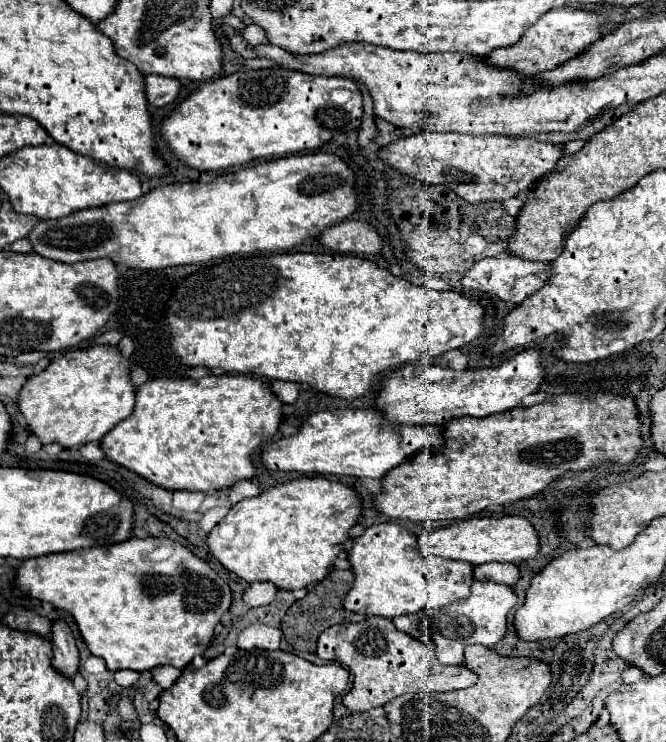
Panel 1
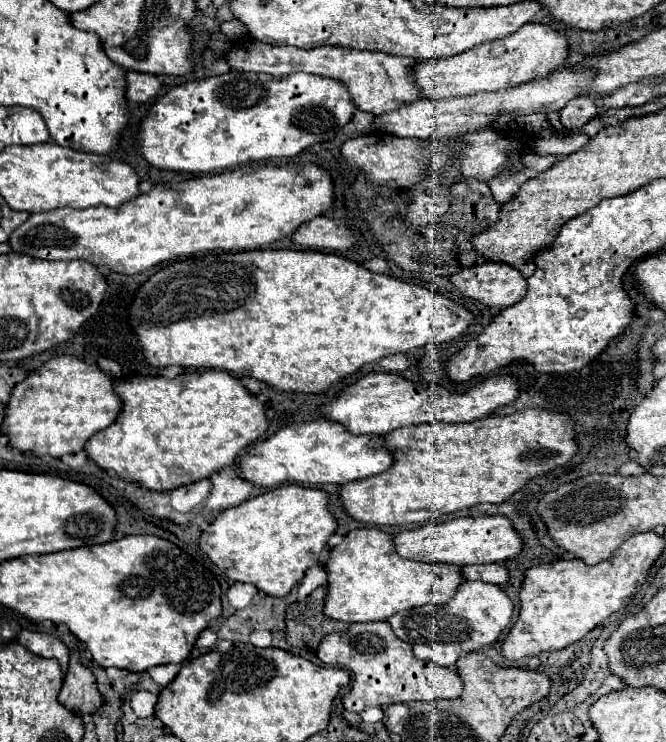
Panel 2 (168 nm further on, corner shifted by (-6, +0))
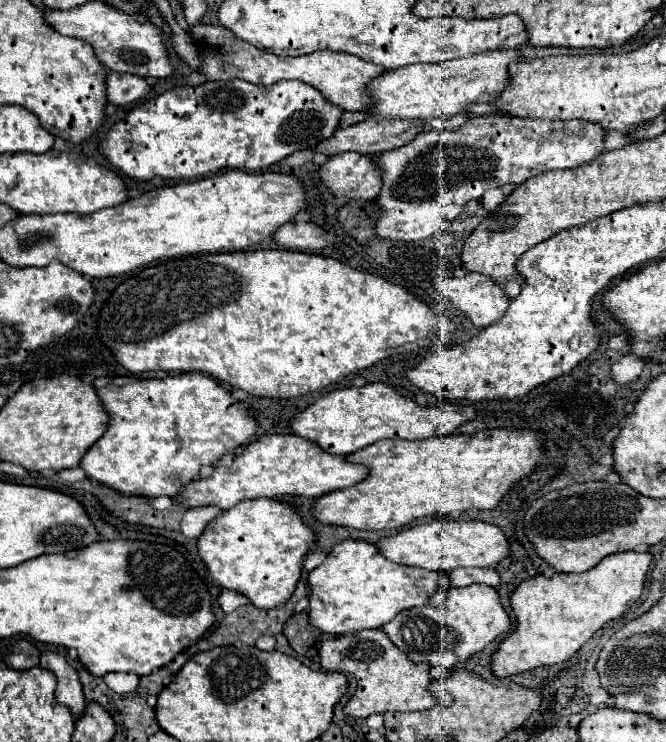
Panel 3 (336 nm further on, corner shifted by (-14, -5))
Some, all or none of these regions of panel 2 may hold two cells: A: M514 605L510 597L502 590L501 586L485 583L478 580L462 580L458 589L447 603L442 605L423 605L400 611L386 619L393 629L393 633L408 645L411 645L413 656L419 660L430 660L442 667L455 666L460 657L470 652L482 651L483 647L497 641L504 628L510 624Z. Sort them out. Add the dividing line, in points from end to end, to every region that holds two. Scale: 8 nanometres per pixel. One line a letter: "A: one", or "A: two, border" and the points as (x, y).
A: one

